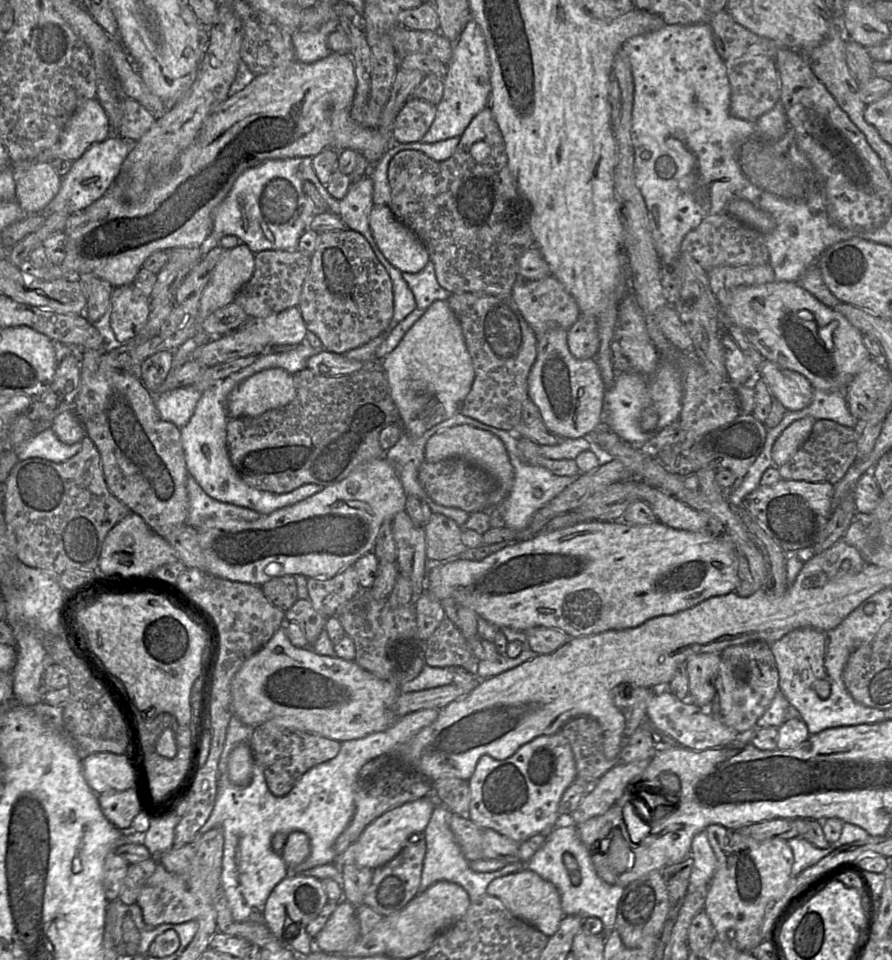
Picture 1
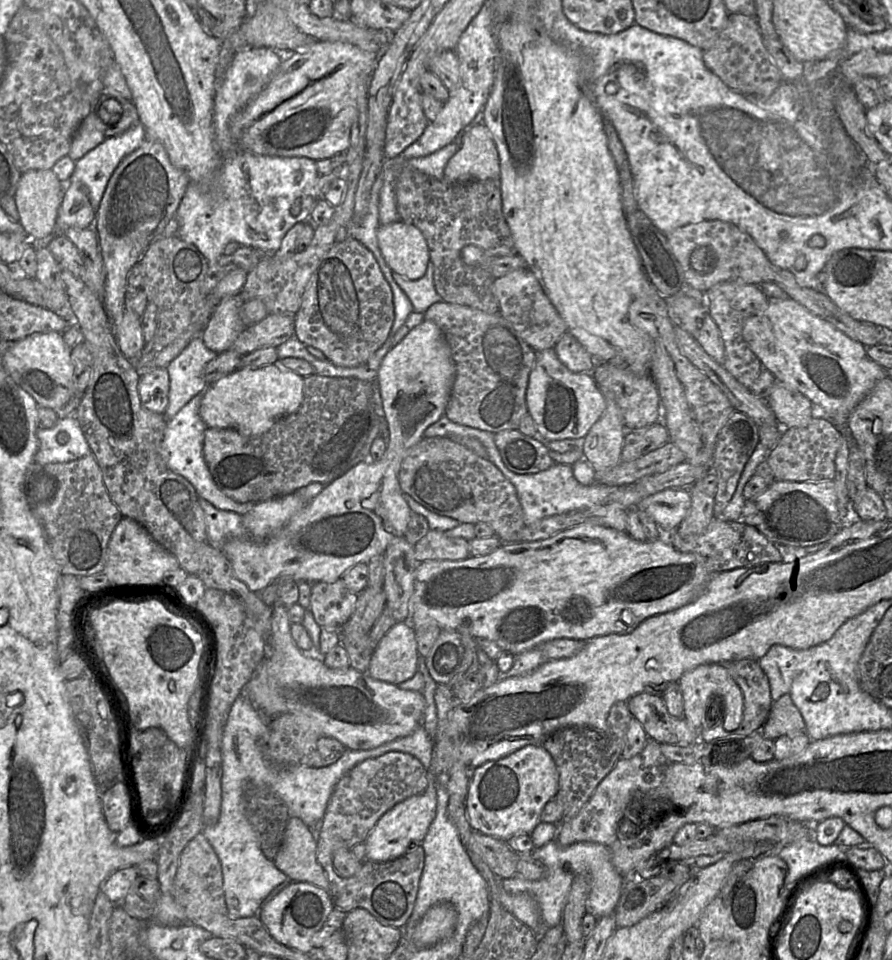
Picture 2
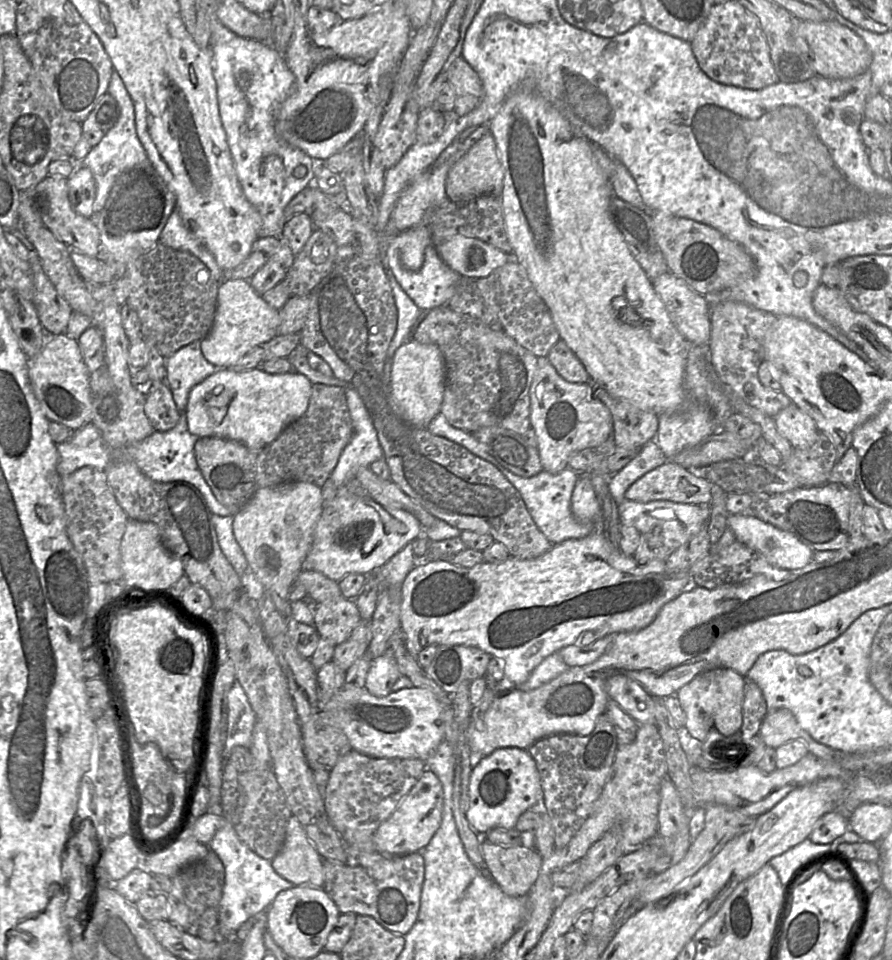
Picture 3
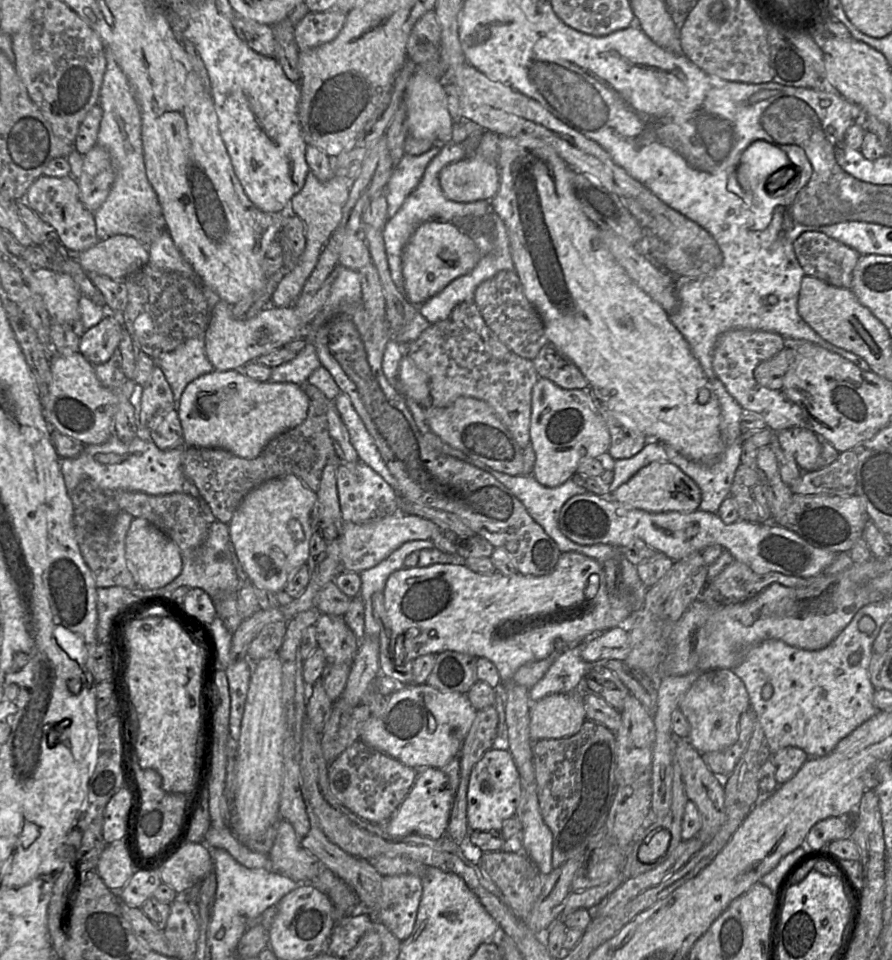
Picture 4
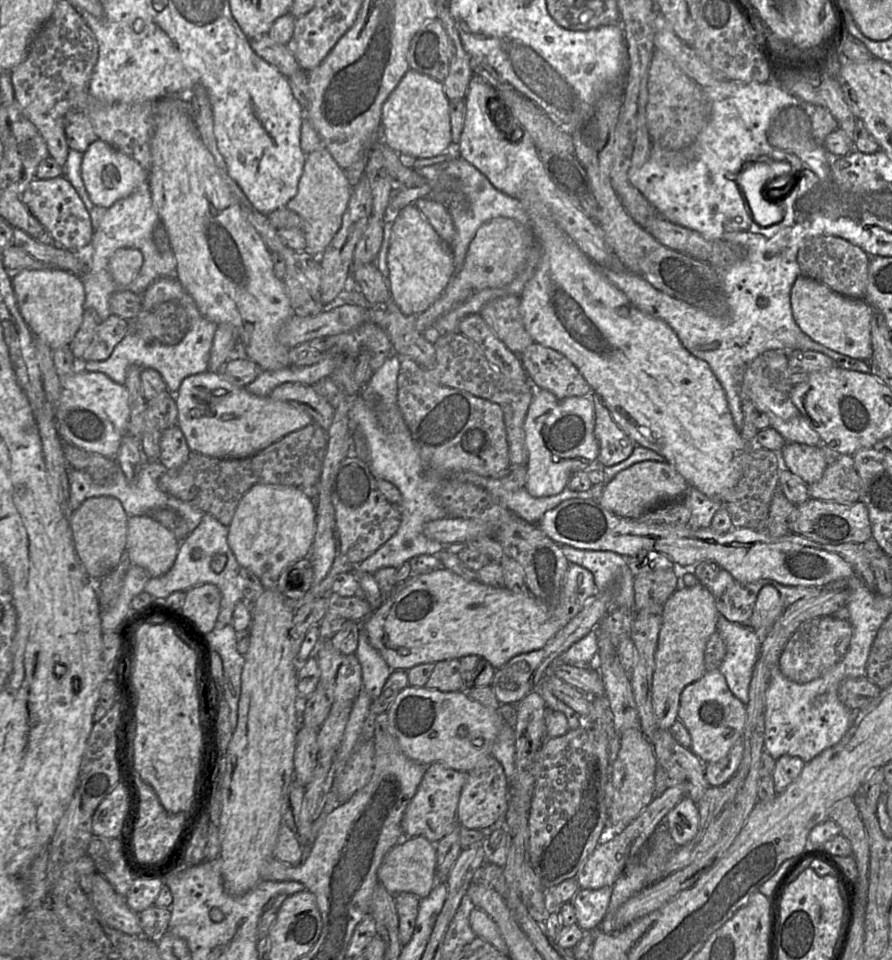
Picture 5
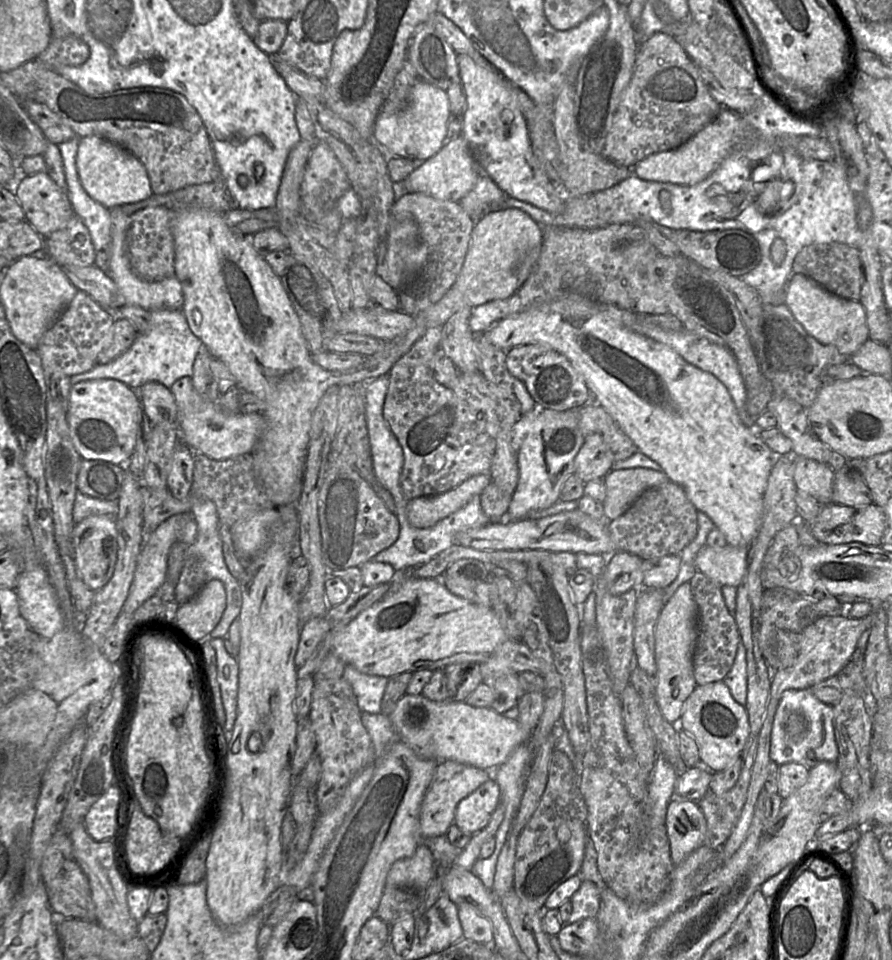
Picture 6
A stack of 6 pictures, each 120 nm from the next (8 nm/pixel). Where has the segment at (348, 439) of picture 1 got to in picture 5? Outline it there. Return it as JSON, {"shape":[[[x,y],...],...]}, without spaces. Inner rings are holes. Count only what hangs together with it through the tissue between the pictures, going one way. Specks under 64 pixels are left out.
{"shape":[[[312,421],[247,458],[216,458],[190,451],[182,466],[168,469],[161,475],[158,486],[171,496],[211,514],[228,527],[243,495],[255,484],[293,486],[316,499],[326,446],[327,433]]]}

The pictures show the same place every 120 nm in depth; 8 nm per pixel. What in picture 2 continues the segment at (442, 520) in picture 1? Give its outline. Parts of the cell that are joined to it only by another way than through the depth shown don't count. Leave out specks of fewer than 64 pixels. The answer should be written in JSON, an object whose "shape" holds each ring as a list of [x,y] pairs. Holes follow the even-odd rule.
{"shape":[[[430,529],[414,548],[418,563],[427,560],[457,561],[471,556],[469,541],[450,537],[446,532],[433,529]]]}

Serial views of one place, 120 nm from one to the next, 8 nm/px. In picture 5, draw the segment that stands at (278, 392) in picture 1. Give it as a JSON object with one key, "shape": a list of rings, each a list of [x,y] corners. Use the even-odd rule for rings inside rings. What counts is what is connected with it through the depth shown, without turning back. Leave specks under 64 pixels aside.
{"shape":[[[205,371],[187,376],[181,382],[174,398],[178,411],[177,425],[190,450],[216,458],[247,458],[313,421],[309,414],[289,403],[273,400],[269,396],[256,396],[249,393],[245,387],[234,385],[222,371]]]}

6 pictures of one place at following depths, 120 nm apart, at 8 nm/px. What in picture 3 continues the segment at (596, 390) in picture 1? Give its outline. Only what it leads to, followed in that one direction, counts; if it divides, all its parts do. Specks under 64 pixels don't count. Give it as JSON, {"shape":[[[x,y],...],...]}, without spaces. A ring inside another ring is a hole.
{"shape":[[[546,356],[538,358],[538,368],[530,387],[530,427],[535,431],[543,471],[556,474],[568,467],[571,454],[595,449],[612,438],[612,416],[595,397],[590,380],[571,383],[564,380]]]}

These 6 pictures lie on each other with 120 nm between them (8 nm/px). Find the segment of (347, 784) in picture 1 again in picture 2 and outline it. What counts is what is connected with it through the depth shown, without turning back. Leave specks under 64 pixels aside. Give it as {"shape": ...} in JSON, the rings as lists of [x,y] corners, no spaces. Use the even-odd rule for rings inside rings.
{"shape":[[[240,694],[234,701],[227,723],[225,725],[222,741],[222,799],[220,817],[213,826],[204,826],[202,833],[216,852],[222,867],[223,887],[227,910],[232,919],[256,916],[262,908],[264,900],[277,886],[287,881],[288,877],[280,871],[263,854],[256,832],[250,825],[245,815],[245,791],[246,788],[269,788],[287,806],[290,817],[301,819],[315,834],[319,832],[328,802],[337,782],[354,766],[362,761],[375,758],[389,751],[408,753],[418,759],[429,770],[433,754],[433,741],[426,732],[424,726],[419,725],[411,734],[389,741],[377,747],[367,750],[346,749],[343,755],[334,763],[324,767],[295,767],[280,769],[273,766],[265,753],[265,745],[268,740],[267,718],[253,705],[244,694]]]}

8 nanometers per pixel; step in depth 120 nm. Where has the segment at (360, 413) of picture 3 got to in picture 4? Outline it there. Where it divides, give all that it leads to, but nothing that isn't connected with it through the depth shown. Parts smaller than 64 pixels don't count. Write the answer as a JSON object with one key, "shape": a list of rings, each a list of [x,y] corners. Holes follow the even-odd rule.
{"shape":[[[341,392],[334,402],[348,430],[350,441],[357,452],[359,460],[370,466],[397,492],[399,489],[398,482],[384,463],[373,438],[353,407],[349,396]]]}

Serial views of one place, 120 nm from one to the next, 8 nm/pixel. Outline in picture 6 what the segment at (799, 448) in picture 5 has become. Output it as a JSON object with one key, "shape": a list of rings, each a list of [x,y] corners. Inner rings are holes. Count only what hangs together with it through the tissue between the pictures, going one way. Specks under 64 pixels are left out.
{"shape":[[[793,456],[797,490],[812,496],[821,506],[832,503],[834,471],[828,464]]]}

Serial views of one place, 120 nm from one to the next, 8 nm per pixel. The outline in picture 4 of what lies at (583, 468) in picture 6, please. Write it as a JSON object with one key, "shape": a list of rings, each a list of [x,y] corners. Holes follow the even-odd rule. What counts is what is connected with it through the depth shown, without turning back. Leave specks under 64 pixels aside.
{"shape":[[[600,387],[588,389],[594,407],[605,422],[611,441],[608,456],[615,460],[629,458],[638,453],[648,441],[647,436],[624,423],[607,405],[607,391]]]}

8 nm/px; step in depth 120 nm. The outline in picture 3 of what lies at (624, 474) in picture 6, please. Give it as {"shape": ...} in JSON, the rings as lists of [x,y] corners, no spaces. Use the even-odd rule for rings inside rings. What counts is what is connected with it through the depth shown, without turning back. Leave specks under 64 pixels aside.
{"shape":[[[672,461],[650,470],[625,492],[625,499],[637,502],[669,500],[678,503],[709,504],[713,484],[691,474],[687,468]]]}

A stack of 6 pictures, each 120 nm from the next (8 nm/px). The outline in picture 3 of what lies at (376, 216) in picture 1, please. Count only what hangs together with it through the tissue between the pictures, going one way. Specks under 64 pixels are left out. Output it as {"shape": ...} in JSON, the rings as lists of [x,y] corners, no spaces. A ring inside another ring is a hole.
{"shape":[[[418,224],[398,233],[390,246],[399,250],[402,265],[411,271],[419,270],[425,261],[425,250],[431,243],[430,228],[424,224]]]}

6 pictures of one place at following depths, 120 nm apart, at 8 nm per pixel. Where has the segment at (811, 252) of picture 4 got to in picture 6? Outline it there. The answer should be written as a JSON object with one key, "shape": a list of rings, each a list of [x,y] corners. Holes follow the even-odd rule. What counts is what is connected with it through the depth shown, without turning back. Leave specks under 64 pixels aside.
{"shape":[[[840,242],[815,243],[803,247],[796,255],[793,273],[803,274],[829,292],[849,300],[860,301],[862,287],[862,263],[857,248]]]}

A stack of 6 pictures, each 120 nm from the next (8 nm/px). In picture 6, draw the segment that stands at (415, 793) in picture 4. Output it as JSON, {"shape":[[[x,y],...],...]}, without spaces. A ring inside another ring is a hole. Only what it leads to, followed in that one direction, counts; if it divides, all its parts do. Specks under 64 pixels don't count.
{"shape":[[[452,760],[438,762],[432,782],[425,793],[421,805],[419,823],[420,835],[423,838],[445,836],[453,824],[458,803],[480,785],[493,777],[493,771],[476,768]]]}

